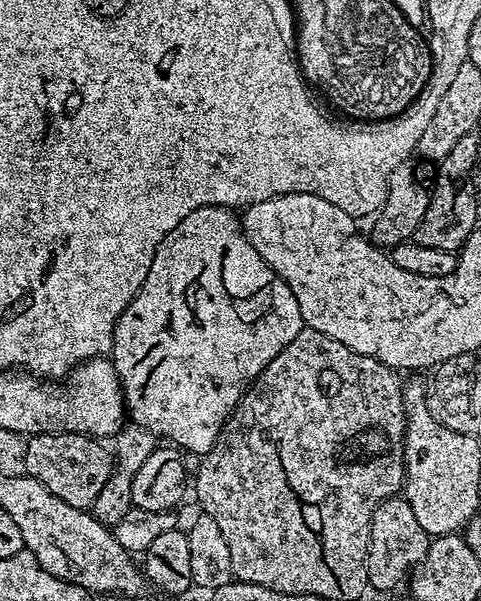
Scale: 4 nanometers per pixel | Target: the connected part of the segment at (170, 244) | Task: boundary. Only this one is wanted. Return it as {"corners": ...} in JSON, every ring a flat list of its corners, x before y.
{"corners":[[213,205,212,207,200,207,196,211,192,211,192,215,184,215,184,219,180,219,180,223,176,223,176,227,172,227,172,231,168,231,168,235,160,243,160,247,156,251,156,259,152,259,152,267,148,267,148,279,144,279,140,291,134,296,132,303,128,303,128,307,114,325,112,360,116,375,122,384,122,395,126,402,129,424,119,429,113,438,114,474,110,476,108,483,104,483,104,491,100,491,100,495,96,495,96,503,92,506,95,519,101,525,113,527,120,523,120,519,124,519,124,515,128,515,130,509,134,508,132,479,136,479,136,471,140,471,140,463,144,463,144,459,148,459,150,452,159,444,158,437,166,440,163,442,173,443,179,450,187,449,188,452,195,453,195,455,212,451,212,447,218,442,220,431,226,425,226,420,233,415,234,408,242,402,242,396,250,390,250,386,264,371,264,367,268,367,268,363,272,363,272,359,276,359,276,355,280,355,280,351,284,351,284,347,288,347,288,343,292,343,292,339,296,339,296,335,300,335,302,328,304,326,300,315,300,303,296,303,296,295,292,295,288,283,284,283,284,279,277,277,274,269,266,265,266,260,262,258,260,251,256,251,256,247,252,247,252,243,242,232,239,214,233,208]]}

